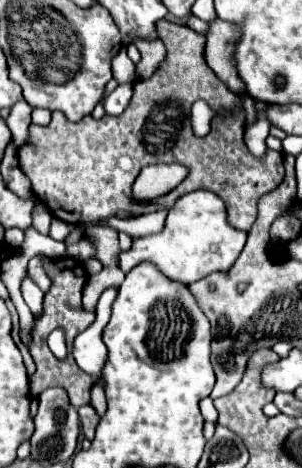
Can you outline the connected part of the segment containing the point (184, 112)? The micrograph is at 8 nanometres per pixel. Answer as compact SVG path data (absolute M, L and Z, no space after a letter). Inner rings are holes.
M161 19L157 23L157 35L165 43L167 55L163 63L157 67L157 71L149 79L137 79L133 83L133 97L129 101L129 107L119 115L119 117L103 117L95 121L91 115L85 119L71 123L61 115L61 111L53 113L53 119L47 127L39 125L29 125L29 143L21 147L17 155L19 157L19 167L31 181L33 193L47 205L47 209L61 221L65 223L75 223L75 225L85 225L93 221L103 221L109 217L115 217L119 211L127 211L133 215L145 215L151 211L157 211L161 203L137 203L133 201L131 187L139 171L147 165L157 165L157 163L179 163L189 169L189 175L183 179L179 187L173 189L173 203L185 193L191 193L195 189L207 189L219 195L225 203L227 209L227 221L231 227L239 231L249 231L257 219L257 203L261 195L271 193L277 189L285 177L283 169L283 155L277 151L267 151L265 159L253 159L249 155L249 149L245 147L243 141L243 117L233 115L233 117L213 117L211 119L211 131L205 137L195 137L191 131L189 123L189 109L197 99L207 101L211 109L237 109L239 107L239 97L227 89L223 81L217 79L217 75L207 67L205 63L205 41L203 33L197 33L189 29L187 25L177 25L167 19Z

